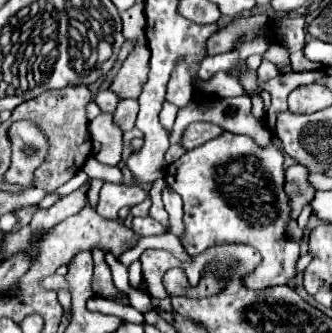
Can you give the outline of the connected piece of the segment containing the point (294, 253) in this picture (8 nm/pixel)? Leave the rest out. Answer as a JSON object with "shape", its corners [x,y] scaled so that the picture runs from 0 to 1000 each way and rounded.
{"shape":[[[678,396],[648,420],[630,420],[617,432],[581,450],[563,450],[539,480],[503,498],[503,559],[527,571],[551,595],[551,709],[545,733],[569,763],[599,763],[630,739],[648,733],[708,733],[738,727],[768,739],[792,781],[768,817],[756,817],[738,835],[744,865],[804,865],[834,853],[864,853],[889,829],[889,793],[901,781],[901,721],[883,721],[864,709],[864,667],[877,661],[877,613],[864,601],[864,577],[852,565],[858,553],[858,468],[840,450],[834,432],[780,438],[750,408],[720,408]]]}

